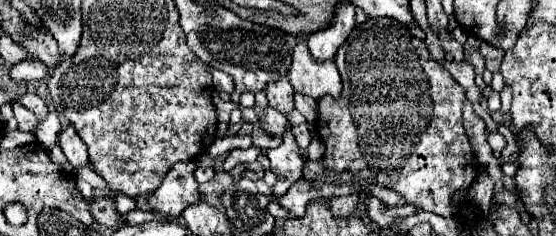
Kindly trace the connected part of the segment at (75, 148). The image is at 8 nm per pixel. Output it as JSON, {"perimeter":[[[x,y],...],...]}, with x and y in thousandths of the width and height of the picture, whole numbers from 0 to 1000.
{"perimeter":[[[122,530],[122,538],[108,564],[104,606],[108,606],[108,623],[112,623],[112,640],[115,640],[115,657],[119,657],[122,691],[126,691],[133,716],[151,708],[151,699],[158,691],[155,614],[151,614],[151,606],[147,606],[147,589],[137,572],[137,555],[133,555],[133,538],[129,538],[129,530]]]}

